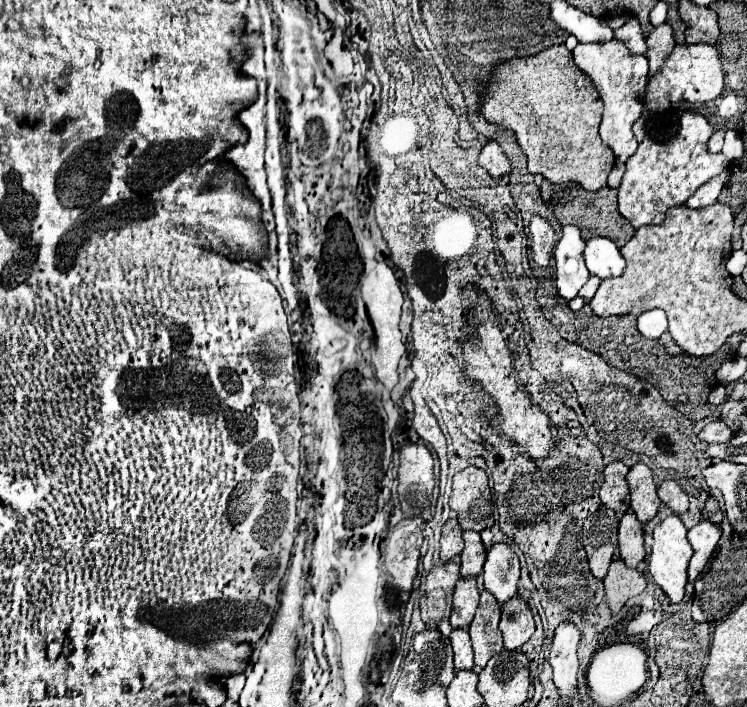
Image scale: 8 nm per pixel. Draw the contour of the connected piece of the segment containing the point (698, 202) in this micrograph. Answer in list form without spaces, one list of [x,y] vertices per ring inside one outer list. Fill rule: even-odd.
[[[716,176],[712,180],[708,180],[706,184],[702,184],[688,200],[686,200],[686,206],[688,208],[704,208],[704,206],[710,206],[718,200],[718,194],[722,190],[724,182]]]

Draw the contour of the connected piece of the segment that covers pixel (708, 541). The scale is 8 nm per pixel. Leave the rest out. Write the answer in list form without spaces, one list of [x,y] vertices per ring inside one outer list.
[[[702,520],[694,528],[688,530],[688,542],[694,550],[694,556],[688,564],[688,580],[690,582],[694,582],[698,578],[698,574],[704,570],[704,566],[708,564],[720,536],[722,536],[720,526],[712,524],[708,520]]]

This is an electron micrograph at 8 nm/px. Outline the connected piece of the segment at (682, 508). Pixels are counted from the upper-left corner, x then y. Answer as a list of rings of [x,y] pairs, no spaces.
[[[666,480],[658,486],[658,498],[674,512],[674,514],[682,514],[688,510],[688,494],[674,482],[674,480]]]

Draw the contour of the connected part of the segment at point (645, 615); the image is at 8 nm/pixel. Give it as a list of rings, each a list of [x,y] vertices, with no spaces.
[[[648,610],[648,612],[640,612],[636,618],[632,618],[628,622],[628,630],[630,630],[630,636],[634,634],[644,634],[644,632],[650,632],[658,622],[662,620],[662,614],[656,612],[656,610]]]

